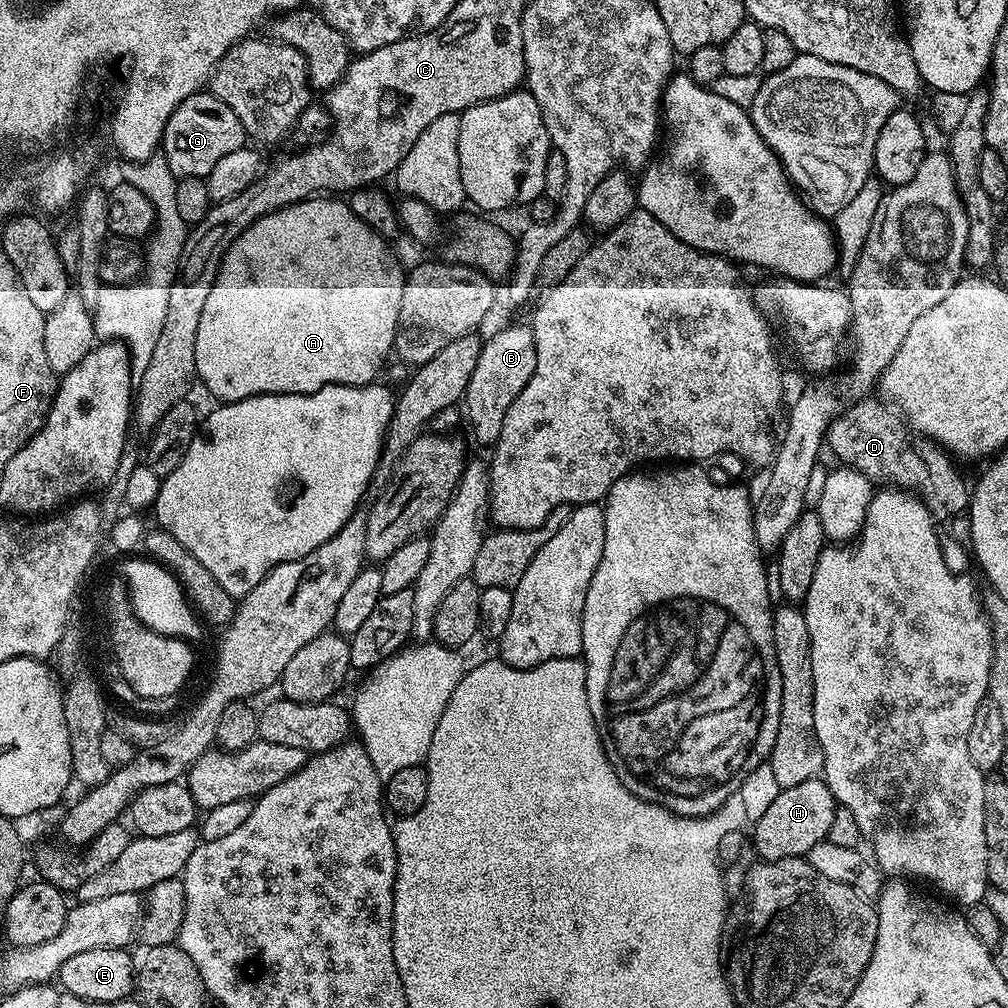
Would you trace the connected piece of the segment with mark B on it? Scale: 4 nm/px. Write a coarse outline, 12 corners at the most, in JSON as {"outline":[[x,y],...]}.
{"outline":[[527,323],[483,341],[462,401],[478,443],[495,445],[535,365]]}

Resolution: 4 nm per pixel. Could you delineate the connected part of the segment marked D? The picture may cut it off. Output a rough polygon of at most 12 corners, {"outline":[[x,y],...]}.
{"outline":[[891,403],[849,404],[826,437],[841,465],[963,517],[953,457]]}

